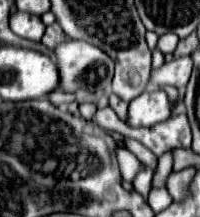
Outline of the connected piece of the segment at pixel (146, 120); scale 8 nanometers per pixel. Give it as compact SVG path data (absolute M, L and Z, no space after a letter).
M163 90L143 92L129 104L129 126L153 126L171 116L171 104Z

